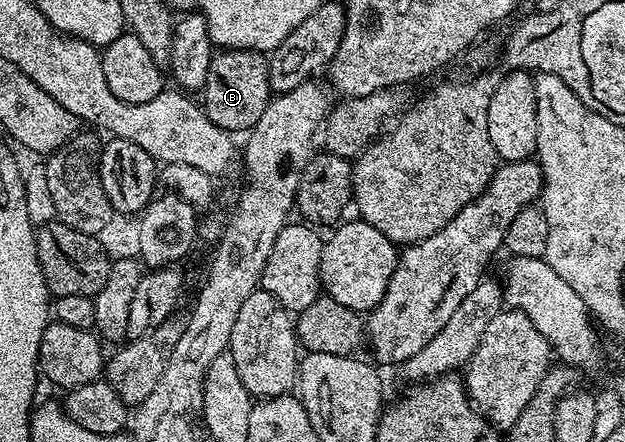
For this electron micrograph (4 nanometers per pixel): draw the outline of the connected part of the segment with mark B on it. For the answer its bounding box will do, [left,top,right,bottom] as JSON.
[203,48,271,134]

